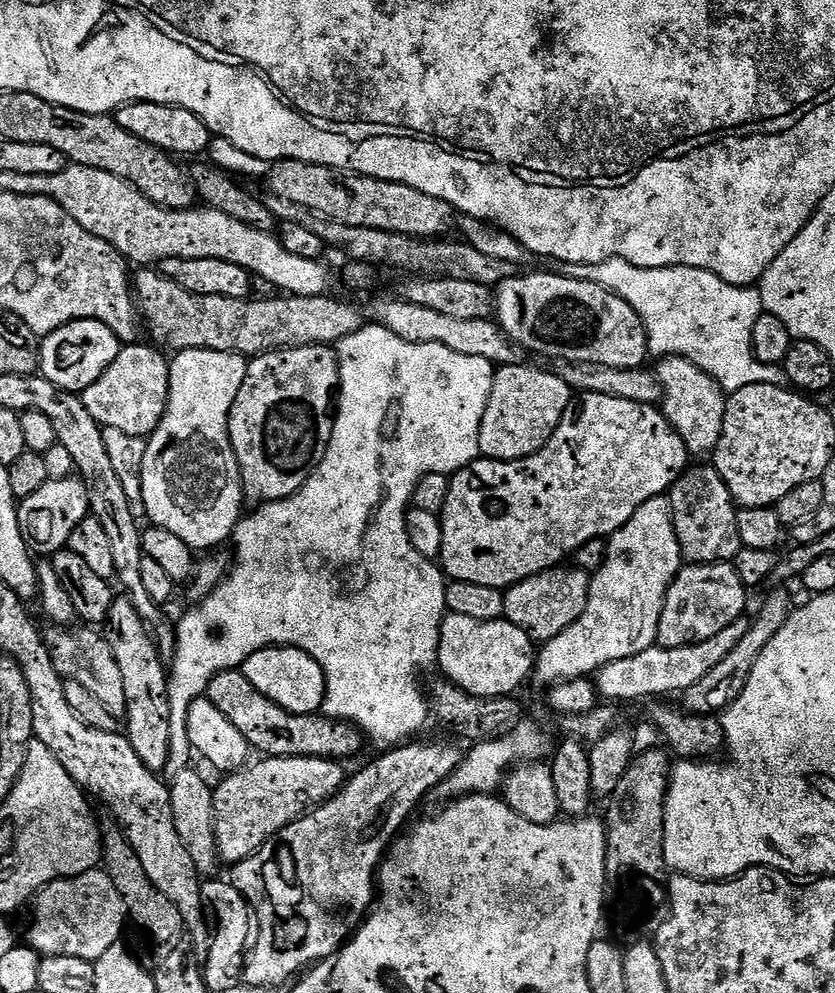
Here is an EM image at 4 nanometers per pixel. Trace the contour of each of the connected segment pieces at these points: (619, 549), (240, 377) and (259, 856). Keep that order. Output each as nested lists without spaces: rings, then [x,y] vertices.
[[[667,495],[655,496],[642,506],[638,506],[630,522],[626,522],[612,533],[607,543],[608,560],[602,565],[600,571],[592,576],[588,605],[582,618],[578,618],[574,626],[568,626],[562,634],[547,641],[539,649],[534,676],[545,686],[559,684],[561,680],[591,677],[610,662],[636,656],[657,643],[656,635],[662,618],[662,608],[666,602],[666,594],[682,567],[680,543],[674,530],[672,503],[668,501]]]
[[[191,348],[185,352],[175,353],[171,357],[168,365],[170,374],[170,390],[168,391],[168,406],[164,411],[162,422],[152,431],[152,435],[147,437],[148,445],[146,454],[142,458],[142,502],[144,503],[144,516],[147,517],[155,527],[162,530],[170,530],[170,534],[178,534],[182,542],[186,542],[194,550],[200,548],[216,548],[223,540],[231,541],[233,539],[236,526],[242,519],[242,513],[245,511],[246,497],[244,494],[244,483],[240,477],[240,467],[238,458],[232,449],[230,434],[228,433],[228,419],[230,410],[238,398],[238,390],[242,390],[242,382],[248,373],[248,360],[240,356],[237,352],[216,352],[212,348]]]
[[[404,742],[399,746],[389,747],[385,756],[370,761],[361,772],[356,772],[353,776],[351,773],[336,795],[283,828],[278,837],[279,842],[263,844],[253,856],[238,862],[231,869],[231,887],[244,895],[248,905],[256,912],[258,923],[263,920],[284,920],[284,924],[289,924],[289,928],[276,928],[276,932],[272,932],[272,948],[276,948],[276,952],[280,952],[280,944],[284,944],[284,952],[292,952],[292,944],[308,944],[308,940],[312,940],[312,928],[308,928],[304,920],[312,920],[316,904],[308,900],[308,896],[312,894],[305,884],[312,884],[312,892],[344,892],[348,908],[357,909],[362,914],[373,907],[374,881],[377,879],[378,869],[390,845],[401,835],[400,827],[413,819],[412,811],[427,796],[435,793],[436,787],[443,780],[454,775],[462,759],[459,743],[412,743],[416,742]]]

